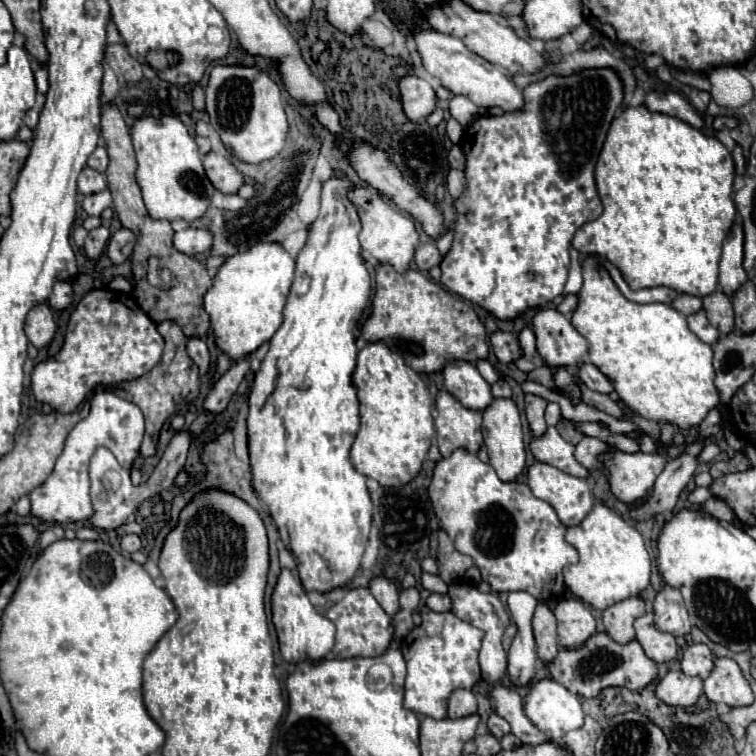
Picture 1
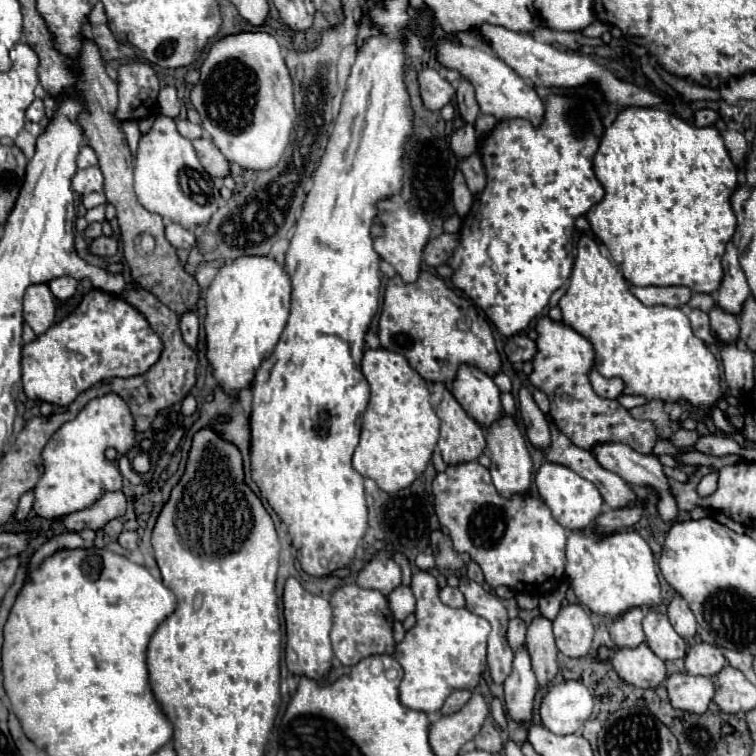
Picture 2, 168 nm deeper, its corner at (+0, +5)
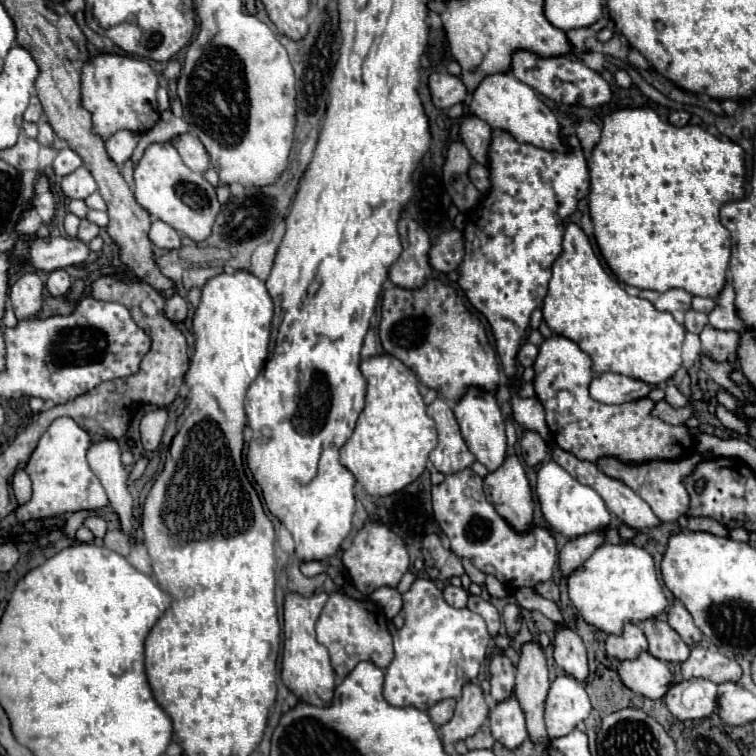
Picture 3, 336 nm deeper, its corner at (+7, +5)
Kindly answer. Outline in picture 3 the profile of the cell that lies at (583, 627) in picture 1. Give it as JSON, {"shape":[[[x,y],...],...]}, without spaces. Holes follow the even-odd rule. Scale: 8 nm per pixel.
{"shape":[[[568,626],[556,628],[554,660],[566,674],[576,678],[578,682],[584,682],[588,678],[588,660],[586,660],[584,642]]]}

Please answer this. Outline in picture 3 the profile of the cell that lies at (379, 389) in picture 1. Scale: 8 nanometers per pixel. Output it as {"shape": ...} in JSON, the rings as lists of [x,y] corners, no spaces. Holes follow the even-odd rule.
{"shape":[[[382,354],[360,364],[368,380],[366,406],[356,422],[354,434],[340,448],[340,462],[372,496],[390,496],[414,482],[426,468],[428,454],[436,448],[434,420],[428,418],[418,392],[416,374],[398,358]]]}

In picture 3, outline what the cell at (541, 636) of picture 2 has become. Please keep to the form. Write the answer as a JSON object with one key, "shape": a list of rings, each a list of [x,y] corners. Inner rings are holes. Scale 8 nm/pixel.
{"shape":[[[528,642],[522,648],[520,662],[516,666],[516,700],[526,716],[526,730],[534,744],[550,748],[550,738],[544,726],[544,702],[550,688],[546,658],[536,642]]]}

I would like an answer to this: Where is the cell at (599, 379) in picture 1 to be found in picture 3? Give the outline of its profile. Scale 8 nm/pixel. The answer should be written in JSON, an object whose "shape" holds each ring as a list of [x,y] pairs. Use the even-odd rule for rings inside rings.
{"shape":[[[606,372],[592,380],[590,396],[604,404],[624,404],[624,402],[648,396],[652,388],[656,388],[656,386],[646,384],[642,380],[622,376],[622,374]]]}

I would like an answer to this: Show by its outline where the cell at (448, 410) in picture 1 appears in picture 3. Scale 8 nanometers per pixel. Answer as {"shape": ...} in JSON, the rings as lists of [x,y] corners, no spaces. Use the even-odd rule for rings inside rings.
{"shape":[[[436,398],[428,406],[428,416],[436,422],[438,430],[438,446],[434,448],[434,452],[430,452],[434,468],[442,474],[454,474],[464,468],[470,468],[476,462],[476,458],[468,450],[460,434],[452,406],[444,398]]]}

